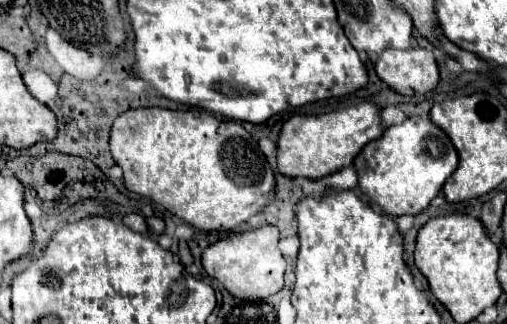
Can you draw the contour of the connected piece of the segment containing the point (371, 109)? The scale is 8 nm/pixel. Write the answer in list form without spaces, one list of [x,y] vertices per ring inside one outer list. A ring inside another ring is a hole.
[[[360,103],[326,115],[294,115],[282,125],[276,143],[278,171],[290,179],[322,179],[352,165],[360,149],[380,135],[380,109],[374,103]]]

